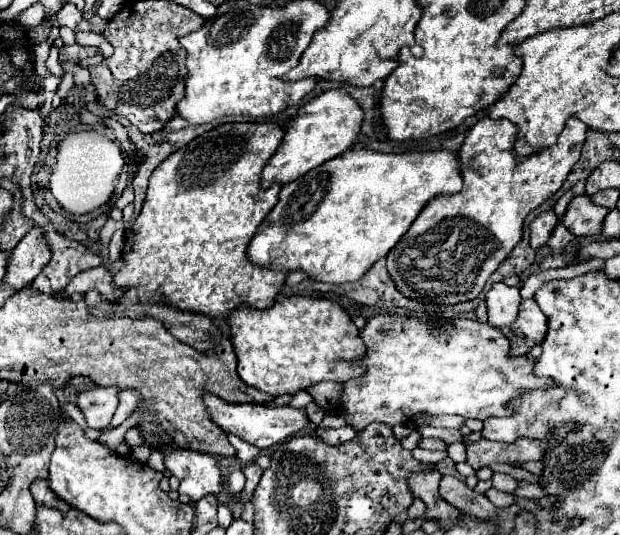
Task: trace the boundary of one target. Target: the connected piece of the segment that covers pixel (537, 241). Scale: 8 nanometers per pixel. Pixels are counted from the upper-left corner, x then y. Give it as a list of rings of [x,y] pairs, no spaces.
[[[553,211],[541,213],[533,223],[531,223],[531,247],[537,251],[547,245],[553,229],[557,225],[557,215]]]

